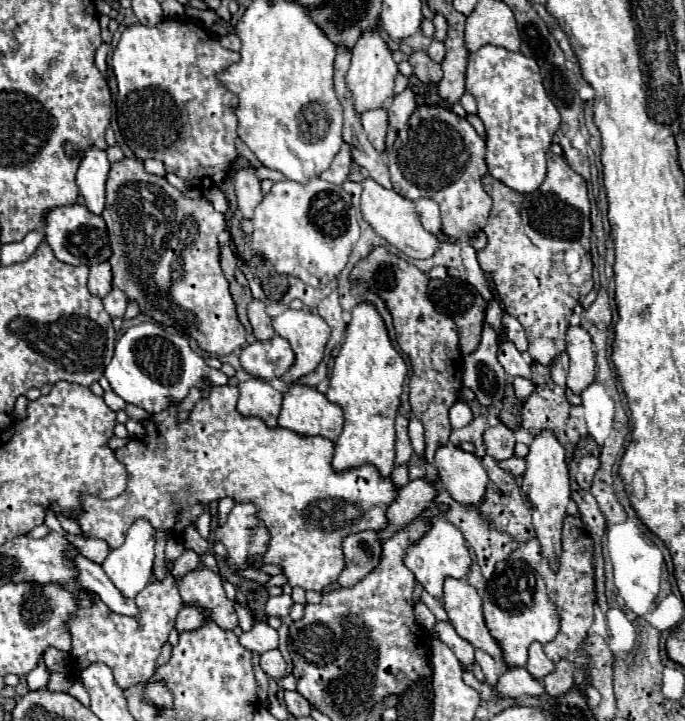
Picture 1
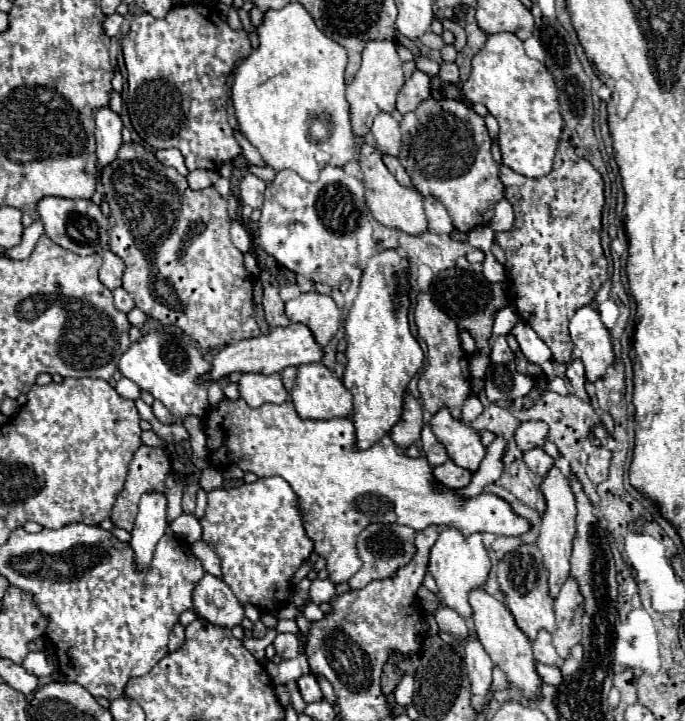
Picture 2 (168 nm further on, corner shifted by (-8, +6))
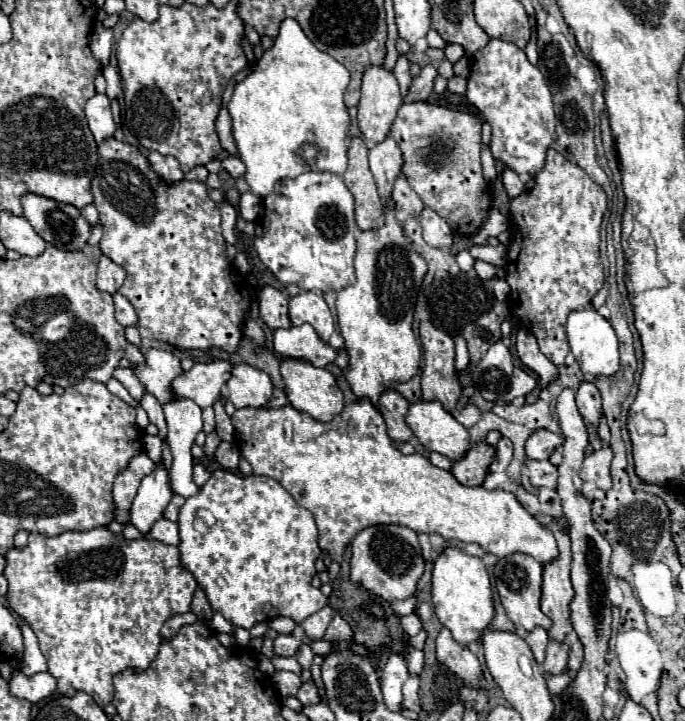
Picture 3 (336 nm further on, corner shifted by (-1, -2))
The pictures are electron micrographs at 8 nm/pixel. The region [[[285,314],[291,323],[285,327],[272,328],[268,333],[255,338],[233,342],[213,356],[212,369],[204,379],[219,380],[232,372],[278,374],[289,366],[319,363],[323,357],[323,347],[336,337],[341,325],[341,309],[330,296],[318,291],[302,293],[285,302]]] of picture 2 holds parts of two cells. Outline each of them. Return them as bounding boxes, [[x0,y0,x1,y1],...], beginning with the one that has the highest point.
[[285,291,341,347],[204,323,323,380]]

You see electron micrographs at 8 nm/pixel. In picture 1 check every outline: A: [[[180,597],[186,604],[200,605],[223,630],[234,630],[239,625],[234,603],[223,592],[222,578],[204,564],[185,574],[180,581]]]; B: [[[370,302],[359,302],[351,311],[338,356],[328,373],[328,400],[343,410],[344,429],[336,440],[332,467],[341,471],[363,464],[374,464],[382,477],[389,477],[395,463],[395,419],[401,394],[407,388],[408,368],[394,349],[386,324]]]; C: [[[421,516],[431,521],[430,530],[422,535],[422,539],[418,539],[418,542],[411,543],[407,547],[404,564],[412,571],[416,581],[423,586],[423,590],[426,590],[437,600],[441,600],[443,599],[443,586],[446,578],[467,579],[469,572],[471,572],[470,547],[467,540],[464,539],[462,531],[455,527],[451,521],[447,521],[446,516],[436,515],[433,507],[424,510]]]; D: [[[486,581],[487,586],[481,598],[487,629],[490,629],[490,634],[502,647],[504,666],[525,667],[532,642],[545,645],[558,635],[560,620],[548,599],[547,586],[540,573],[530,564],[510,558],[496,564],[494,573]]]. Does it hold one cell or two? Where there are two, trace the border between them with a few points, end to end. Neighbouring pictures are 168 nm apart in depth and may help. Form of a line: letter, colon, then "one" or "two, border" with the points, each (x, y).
A: one
B: one
C: one
D: one

